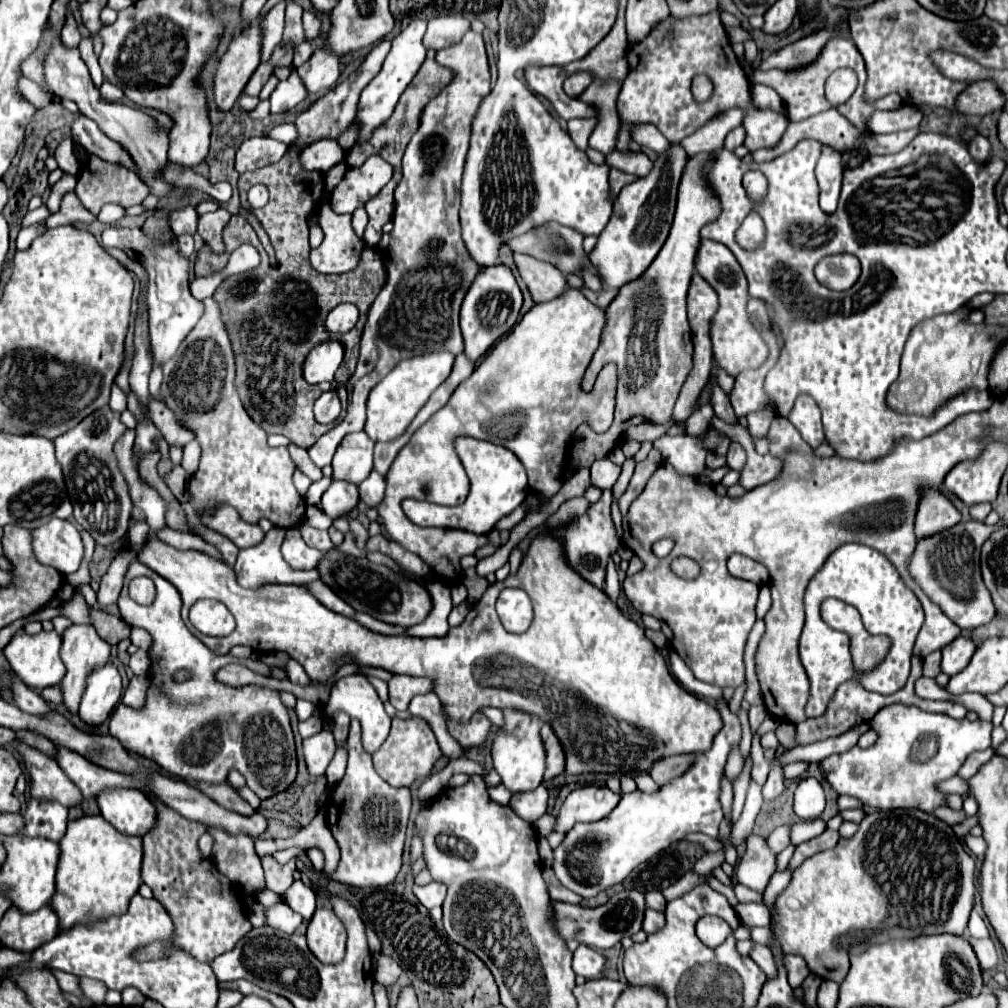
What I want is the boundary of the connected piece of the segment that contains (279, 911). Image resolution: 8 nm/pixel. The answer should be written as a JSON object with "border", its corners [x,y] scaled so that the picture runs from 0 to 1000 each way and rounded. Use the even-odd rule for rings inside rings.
{"border":[[[277,895],[271,901],[265,901],[265,919],[277,921],[281,925],[293,925],[297,921],[297,917],[301,915],[301,911],[291,905],[283,895]]]}

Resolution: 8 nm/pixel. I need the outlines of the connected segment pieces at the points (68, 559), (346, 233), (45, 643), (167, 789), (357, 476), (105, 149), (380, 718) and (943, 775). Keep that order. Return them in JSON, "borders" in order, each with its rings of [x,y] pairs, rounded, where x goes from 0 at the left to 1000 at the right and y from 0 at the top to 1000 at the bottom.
{"borders":[[[[53,514],[49,520],[37,524],[33,530],[33,546],[41,560],[53,562],[63,571],[78,565],[82,558],[82,538],[78,526],[68,516]]],[[[320,202],[316,210],[316,224],[322,230],[322,238],[316,246],[309,248],[309,264],[318,272],[339,272],[350,268],[356,260],[362,240],[354,236],[348,226],[348,212],[332,212],[326,202]]],[[[19,625],[11,633],[11,637],[5,641],[3,647],[21,677],[25,677],[33,685],[43,685],[47,681],[59,679],[61,673],[64,671],[64,659],[61,657],[59,645],[61,645],[61,631],[55,625],[51,625],[51,627],[41,625],[39,629],[27,629],[27,627]]],[[[156,768],[152,770],[150,774],[150,784],[152,788],[164,796],[166,800],[170,800],[172,804],[176,804],[180,810],[188,812],[188,813],[193,813],[193,815],[199,815],[203,819],[213,819],[213,821],[219,821],[221,825],[225,827],[243,827],[243,829],[249,829],[249,831],[255,831],[259,829],[263,823],[265,823],[265,813],[259,810],[259,808],[251,808],[251,810],[239,810],[239,808],[233,808],[229,804],[223,804],[221,800],[217,800],[215,796],[211,796],[209,792],[205,792],[195,780],[184,776],[184,774],[172,774],[168,770],[162,770],[162,768]]],[[[360,427],[344,431],[330,452],[330,474],[350,480],[360,478],[370,464],[370,440],[372,438]]],[[[78,115],[74,117],[72,125],[70,125],[70,137],[74,141],[78,141],[86,151],[96,153],[98,157],[104,157],[108,161],[118,161],[126,167],[130,167],[132,171],[136,171],[136,165],[132,161],[132,157],[126,153],[126,149],[122,145],[118,145],[116,141],[108,139],[92,119]]],[[[358,669],[342,671],[328,683],[324,708],[332,708],[334,704],[354,712],[358,724],[386,724],[388,714],[380,702],[380,696],[368,677]]],[[[886,698],[870,706],[864,722],[872,728],[866,740],[858,744],[846,740],[814,756],[814,766],[824,782],[830,788],[854,794],[854,798],[862,802],[910,802],[926,806],[932,800],[939,800],[939,788],[932,786],[930,778],[949,770],[961,748],[983,740],[985,718],[979,714],[945,714],[938,708],[912,704],[910,700]]]]}

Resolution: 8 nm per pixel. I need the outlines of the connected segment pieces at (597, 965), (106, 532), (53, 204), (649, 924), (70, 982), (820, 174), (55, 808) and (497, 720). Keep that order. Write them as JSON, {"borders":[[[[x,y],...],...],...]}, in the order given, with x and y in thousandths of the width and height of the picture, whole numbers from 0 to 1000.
{"borders":[[[[574,938],[568,944],[568,964],[578,968],[580,972],[596,970],[598,958],[600,958],[600,950],[584,938]]],[[[102,403],[100,407],[88,411],[88,415],[78,419],[72,427],[66,427],[53,437],[57,456],[63,462],[74,518],[80,520],[92,532],[92,536],[104,544],[114,542],[124,534],[132,504],[128,482],[112,446],[114,438],[124,431],[124,427],[126,425],[120,419],[120,411],[110,407],[108,403]]],[[[63,173],[63,177],[51,187],[51,192],[49,192],[49,198],[47,198],[47,206],[49,206],[49,210],[57,210],[57,208],[59,208],[63,194],[68,192],[68,190],[74,187],[74,183],[76,183],[74,175],[70,175],[70,173]]],[[[642,901],[642,903],[640,903],[638,923],[640,923],[642,927],[652,925],[658,917],[660,917],[660,909],[658,909],[658,905],[652,905],[652,903],[646,903],[646,901]]],[[[51,962],[51,966],[57,968],[57,974],[59,974],[61,982],[66,982],[68,986],[80,986],[80,982],[76,978],[78,976],[78,970],[76,968],[70,968],[70,966],[59,964],[59,962]]],[[[818,145],[809,173],[811,173],[813,187],[814,187],[814,192],[813,192],[814,208],[820,212],[826,212],[830,208],[830,200],[832,200],[832,192],[834,192],[834,179],[836,179],[834,153],[828,151],[826,147]]],[[[31,792],[25,802],[25,817],[17,825],[19,829],[39,829],[53,835],[59,835],[66,821],[66,802],[53,794]]],[[[479,701],[475,702],[475,704],[477,704],[477,706],[487,714],[488,718],[494,722],[497,722],[501,718],[499,706],[496,703]]]]}

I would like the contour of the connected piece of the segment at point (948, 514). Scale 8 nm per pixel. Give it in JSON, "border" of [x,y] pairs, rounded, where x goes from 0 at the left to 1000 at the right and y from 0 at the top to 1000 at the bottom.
{"border":[[[932,486],[916,490],[912,506],[910,506],[910,516],[908,516],[910,534],[932,530],[939,524],[945,524],[951,518],[953,518],[953,510]]]}

